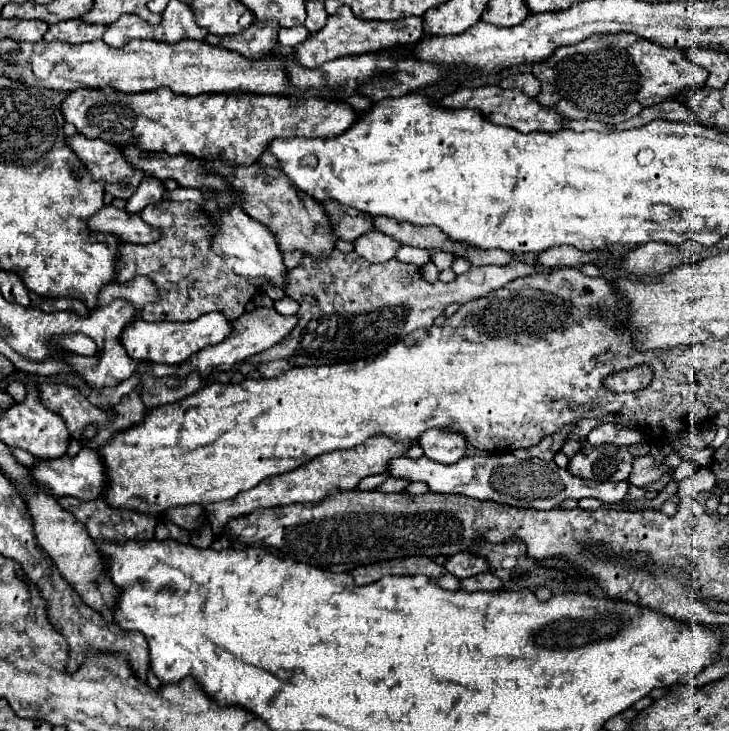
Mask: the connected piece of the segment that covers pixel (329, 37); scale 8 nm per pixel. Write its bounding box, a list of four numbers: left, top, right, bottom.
[292,6,424,68]

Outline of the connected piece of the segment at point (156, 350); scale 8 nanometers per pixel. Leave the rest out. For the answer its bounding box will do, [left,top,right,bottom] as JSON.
[122,314,232,364]

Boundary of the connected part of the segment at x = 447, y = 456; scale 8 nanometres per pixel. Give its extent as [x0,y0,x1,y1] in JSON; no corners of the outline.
[420,430,466,464]

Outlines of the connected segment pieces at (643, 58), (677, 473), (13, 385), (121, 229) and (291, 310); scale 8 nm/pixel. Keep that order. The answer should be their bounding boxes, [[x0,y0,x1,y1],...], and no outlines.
[[534,32,708,124],[674,460,696,480],[6,380,26,402],[88,206,160,244],[274,296,298,314]]

